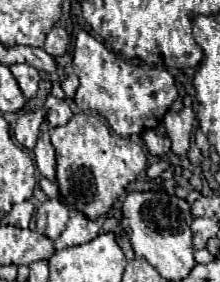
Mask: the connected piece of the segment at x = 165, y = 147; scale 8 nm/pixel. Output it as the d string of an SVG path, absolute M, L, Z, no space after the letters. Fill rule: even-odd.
M146 131L142 135L142 139L152 155L164 155L166 151L170 151L170 139L168 137L160 137L154 131Z

